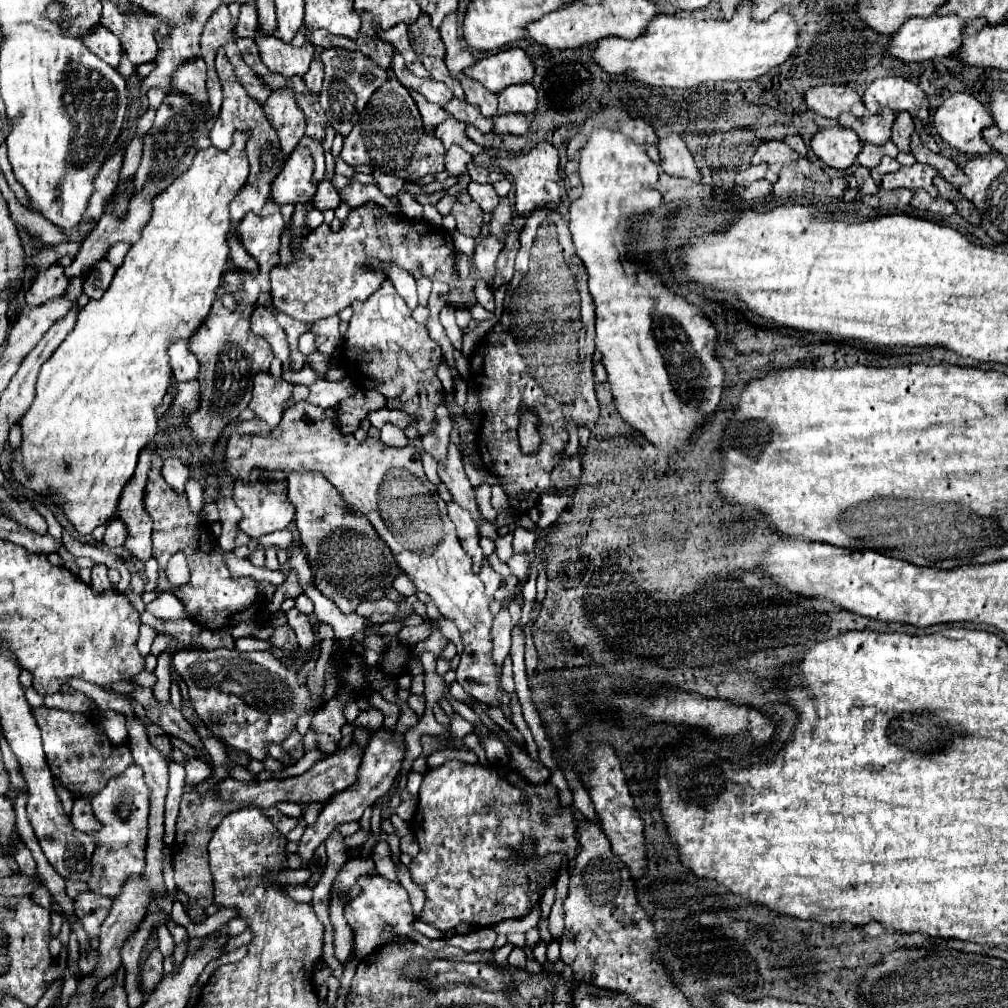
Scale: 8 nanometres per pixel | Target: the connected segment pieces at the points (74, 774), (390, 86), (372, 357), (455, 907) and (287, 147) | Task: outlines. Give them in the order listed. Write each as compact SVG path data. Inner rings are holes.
M39 707L33 711L33 715L41 730L48 766L52 774L60 779L71 793L81 793L87 797L95 795L105 787L105 783L113 775L119 775L129 763L133 763L127 745L113 747L109 739L97 731L97 727L91 723L87 715L49 707ZM105 769L107 769L107 779L105 779Z
M395 77L387 79L379 87L379 109L363 113L363 119L359 119L353 131L345 137L345 143L341 149L341 157L345 163L373 165L385 173L403 171L405 181L419 179L427 173L443 171L445 169L443 155L445 155L443 143L431 133L425 133L421 115L415 109L415 101Z
M385 279L381 289L365 301L353 301L353 317L343 337L343 357L347 375L359 389L375 389L387 399L387 407L401 409L417 419L419 435L431 431L433 409L443 399L443 387L437 379L441 347L429 337L425 325L419 325L405 301L397 295L393 283Z
M445 761L441 767L429 769L423 775L419 809L411 821L413 835L421 847L417 857L409 863L409 867L417 867L417 871L411 871L411 877L427 895L421 921L439 931L453 931L459 921L477 925L495 923L495 915L501 915L503 919L519 919L527 915L547 883L557 879L561 859L573 861L577 839L575 827L569 821L571 807L561 813L557 811L557 789L553 785L545 783L541 787L533 787L511 767L483 767L479 763L469 765L461 761ZM543 813L547 813L547 823L541 821Z
M291 87L275 89L265 103L265 113L279 133L283 153L289 155L297 141L305 135L305 117L301 113L301 105L297 103L295 91Z

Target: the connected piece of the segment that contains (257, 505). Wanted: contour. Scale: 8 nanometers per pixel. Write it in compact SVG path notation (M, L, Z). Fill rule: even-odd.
M253 471L249 483L243 483L243 481L235 483L233 499L235 499L235 505L243 511L243 517L239 519L239 529L253 539L277 529L285 529L293 521L295 509L287 501L287 481L281 475L283 473L275 473L275 475L267 473L263 475L263 479L255 479L255 471Z

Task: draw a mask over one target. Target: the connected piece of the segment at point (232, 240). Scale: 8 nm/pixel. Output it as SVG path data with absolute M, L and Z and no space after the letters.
M235 229L229 233L229 245L231 245L231 255L229 255L229 265L245 271L255 271L257 263L249 257L249 253L243 249L239 239L235 237Z

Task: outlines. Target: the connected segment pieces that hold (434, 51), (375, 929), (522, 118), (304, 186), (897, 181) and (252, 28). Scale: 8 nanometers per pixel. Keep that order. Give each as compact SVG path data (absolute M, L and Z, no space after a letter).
M419 15L419 19L413 25L409 25L409 41L417 55L433 55L433 57L445 55L443 41L439 37L439 31L433 29L429 15Z
M371 875L371 877L359 877L357 885L361 887L361 893L345 905L345 919L349 921L351 929L355 931L355 953L357 953L357 957L365 959L379 945L379 933L385 925L395 927L397 935L409 935L413 931L411 923L413 923L415 915L411 911L407 891L399 883L387 881L381 875Z
M505 113L493 117L493 133L511 133L511 135L525 135L531 127L533 115L531 113Z
M297 145L297 149L287 157L283 171L275 177L271 185L271 197L279 205L285 203L305 203L313 199L317 185L313 183L313 157L309 147Z
M915 163L911 167L901 167L895 173L887 173L881 181L883 189L899 189L905 187L909 191L917 191L917 189L925 189L925 191L933 191L933 183L931 179L937 175L937 169L929 167L929 165L921 165Z
M253 3L241 5L235 33L237 33L237 37L255 37L255 33L257 33L257 9Z

